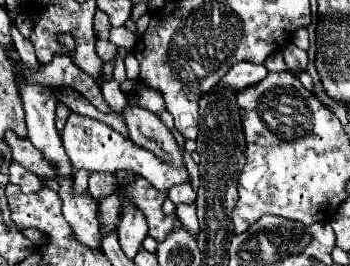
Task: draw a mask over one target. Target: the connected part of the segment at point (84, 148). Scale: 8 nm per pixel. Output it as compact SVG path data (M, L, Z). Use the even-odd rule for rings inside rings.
M70 114L66 128L62 132L62 144L74 168L84 168L88 172L110 172L110 174L116 174L118 170L128 170L132 174L146 178L154 188L164 192L168 192L172 186L178 184L190 184L190 174L184 166L182 170L178 170L170 166L170 162L162 162L162 158L158 158L156 154L150 154L144 148L136 146L110 126L80 114Z

